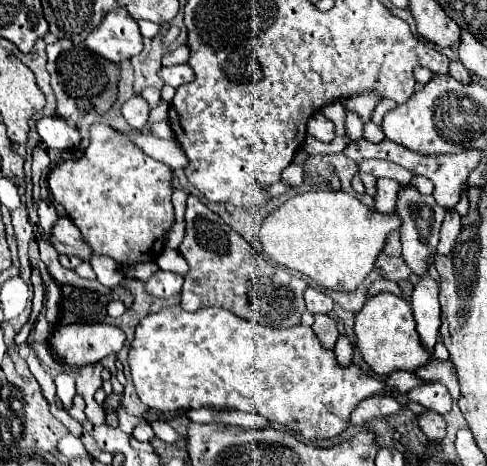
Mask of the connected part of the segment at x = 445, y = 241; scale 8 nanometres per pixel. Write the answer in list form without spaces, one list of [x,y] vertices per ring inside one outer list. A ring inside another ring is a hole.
[[[450,209],[442,221],[442,227],[440,227],[440,243],[438,243],[438,253],[440,255],[448,255],[452,245],[454,245],[454,239],[458,237],[460,233],[460,227],[462,227],[462,217],[458,211]]]

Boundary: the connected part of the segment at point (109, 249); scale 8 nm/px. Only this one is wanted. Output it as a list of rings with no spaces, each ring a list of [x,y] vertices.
[[[92,125],[90,139],[92,143],[82,159],[62,161],[52,169],[48,187],[54,201],[66,209],[66,215],[82,231],[82,237],[92,245],[92,249],[96,249],[96,255],[108,255],[120,265],[128,265],[134,261],[156,261],[156,257],[166,247],[166,233],[174,225],[172,169],[146,155],[134,141],[130,141],[110,125]]]

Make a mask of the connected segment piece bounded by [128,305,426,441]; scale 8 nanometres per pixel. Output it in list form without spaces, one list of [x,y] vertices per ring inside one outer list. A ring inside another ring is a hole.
[[[170,305],[158,313],[146,315],[136,327],[136,337],[130,345],[128,363],[140,401],[152,409],[190,411],[200,407],[212,407],[260,413],[268,421],[276,421],[298,431],[308,441],[334,439],[342,435],[350,427],[350,413],[362,399],[374,395],[406,395],[426,383],[422,377],[416,377],[416,373],[408,371],[396,371],[394,375],[388,375],[386,381],[378,381],[354,363],[342,367],[336,361],[334,351],[324,349],[320,345],[312,327],[262,327],[258,323],[250,323],[248,319],[236,317],[234,313],[222,307],[204,307],[196,313],[188,313],[180,305]]]

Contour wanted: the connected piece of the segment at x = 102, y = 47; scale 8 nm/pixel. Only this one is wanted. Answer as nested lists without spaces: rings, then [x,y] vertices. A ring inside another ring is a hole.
[[[126,7],[110,11],[98,29],[86,37],[86,45],[104,59],[120,63],[142,51],[142,33]]]

